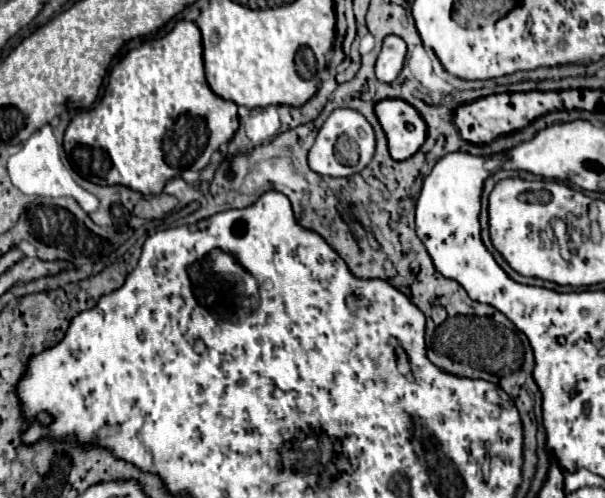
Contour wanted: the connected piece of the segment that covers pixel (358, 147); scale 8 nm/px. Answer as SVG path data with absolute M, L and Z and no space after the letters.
M338 108L328 116L328 120L318 130L316 142L308 154L308 164L314 172L318 172L322 176L338 176L338 178L352 176L352 174L360 172L362 168L366 168L366 164L372 160L374 144L376 144L374 130L366 122L366 118L356 110Z

